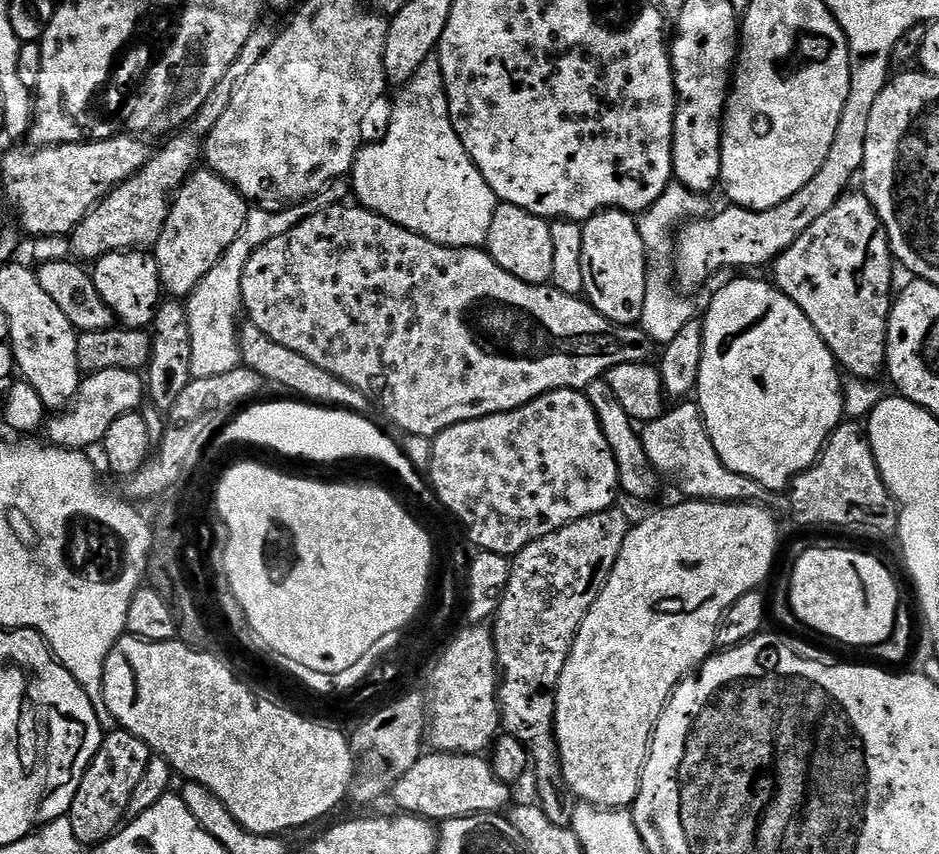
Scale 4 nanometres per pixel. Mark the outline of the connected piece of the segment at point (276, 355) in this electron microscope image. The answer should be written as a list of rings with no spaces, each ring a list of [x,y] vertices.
[[[250,322],[241,323],[240,326],[240,358],[243,367],[262,374],[264,380],[267,376],[272,376],[273,379],[279,380],[279,385],[285,393],[297,392],[300,395],[297,397],[313,405],[331,406],[337,410],[361,414],[369,411],[368,399],[358,390],[354,390],[354,386],[334,378],[334,374],[328,373],[322,367],[311,364],[302,354],[294,354],[294,350],[286,350],[286,346],[278,346],[278,342],[266,338],[266,334],[262,334],[262,330],[258,330],[258,326]]]

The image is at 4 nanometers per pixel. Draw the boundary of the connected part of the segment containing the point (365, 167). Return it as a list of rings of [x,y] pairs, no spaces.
[[[434,54],[430,58],[426,58],[426,62],[422,62],[422,66],[418,66],[418,74],[414,74],[414,78],[410,78],[410,82],[403,85],[403,87],[399,89],[399,92],[400,97],[396,100],[396,109],[392,112],[392,121],[388,124],[388,133],[385,134],[384,140],[378,141],[377,144],[365,143],[363,147],[361,147],[360,153],[356,156],[355,162],[352,164],[350,188],[354,196],[360,199],[357,200],[359,207],[367,208],[370,212],[376,212],[382,218],[386,218],[390,222],[394,222],[398,226],[402,226],[406,230],[410,230],[430,242],[441,244],[447,248],[479,248],[487,245],[488,235],[490,234],[490,221],[494,219],[494,210],[496,209],[498,201],[494,190],[490,190],[486,178],[482,178],[478,166],[474,166],[470,154],[466,154],[466,146],[462,146],[462,142],[450,122],[448,95],[446,94],[446,86],[444,85],[444,75],[442,74],[439,55]]]

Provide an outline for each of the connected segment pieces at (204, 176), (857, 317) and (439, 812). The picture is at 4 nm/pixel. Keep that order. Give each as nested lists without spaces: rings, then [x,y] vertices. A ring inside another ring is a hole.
[[[194,171],[175,193],[161,236],[154,240],[154,245],[156,245],[154,255],[158,262],[158,274],[163,291],[172,298],[190,297],[218,262],[218,258],[222,258],[222,254],[230,250],[230,242],[234,242],[234,238],[242,234],[242,226],[246,222],[249,211],[249,201],[245,200],[238,189],[227,184],[216,172]]]
[[[845,194],[841,196],[839,202],[834,207],[826,210],[826,214],[822,214],[822,218],[818,218],[818,222],[814,222],[814,226],[810,226],[810,230],[806,230],[806,234],[798,237],[781,256],[776,257],[770,271],[772,271],[773,277],[771,276],[771,279],[774,281],[775,287],[779,288],[782,294],[786,294],[786,298],[790,298],[796,303],[806,314],[806,318],[810,318],[814,330],[818,330],[818,334],[824,339],[828,349],[836,355],[837,365],[849,377],[865,382],[872,382],[877,379],[875,376],[879,372],[881,375],[885,371],[888,362],[888,315],[892,313],[892,301],[894,299],[894,287],[892,288],[892,264],[894,268],[894,257],[892,247],[888,244],[888,235],[880,223],[874,206],[870,203],[867,196],[863,194],[852,195]]]
[[[429,751],[421,755],[420,760],[414,762],[410,770],[406,770],[406,774],[402,774],[402,778],[396,781],[391,789],[390,796],[396,799],[396,804],[400,807],[397,809],[407,810],[409,813],[423,816],[424,819],[433,822],[443,822],[463,816],[476,816],[479,812],[503,813],[513,799],[511,798],[513,789],[497,776],[495,767],[489,761],[487,764],[484,758],[480,754]]]

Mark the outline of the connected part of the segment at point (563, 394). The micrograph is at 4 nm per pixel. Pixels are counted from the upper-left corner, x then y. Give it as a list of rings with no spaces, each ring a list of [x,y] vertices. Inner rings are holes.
[[[575,388],[548,392],[521,408],[450,426],[434,437],[430,447],[430,487],[439,489],[456,510],[467,543],[469,540],[477,544],[475,547],[481,552],[492,551],[507,558],[517,556],[530,542],[617,503],[620,475],[610,442],[606,442],[587,395]]]

